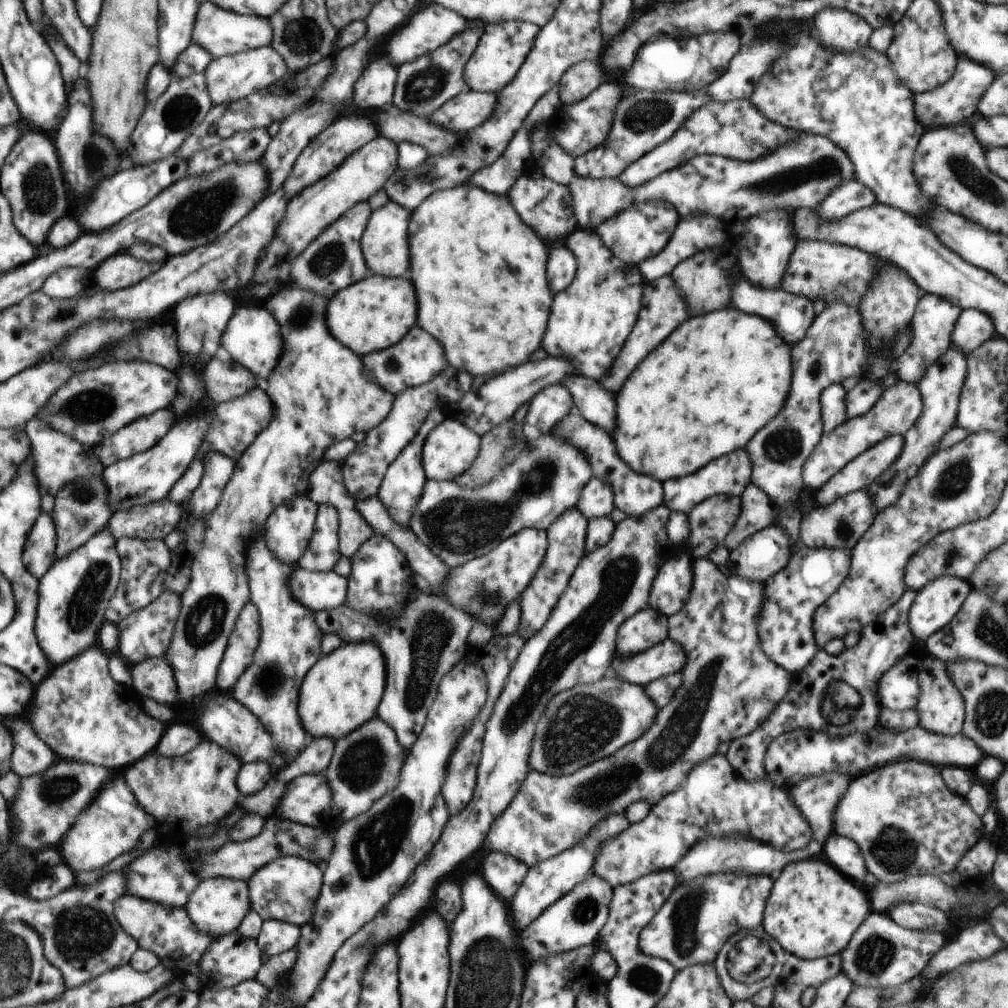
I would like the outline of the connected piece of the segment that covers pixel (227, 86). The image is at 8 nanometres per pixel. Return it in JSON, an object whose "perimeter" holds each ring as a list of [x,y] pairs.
{"perimeter":[[[270,45],[231,55],[215,58],[204,74],[207,89],[214,105],[228,105],[231,102],[250,97],[252,93],[267,89],[287,72],[284,59]]]}

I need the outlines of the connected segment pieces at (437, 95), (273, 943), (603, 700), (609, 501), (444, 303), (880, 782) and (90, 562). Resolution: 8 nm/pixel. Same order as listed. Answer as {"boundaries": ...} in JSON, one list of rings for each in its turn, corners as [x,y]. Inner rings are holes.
{"boundaries":[[[[467,19],[469,25],[463,31],[455,34],[448,42],[440,45],[431,53],[424,54],[410,63],[404,63],[397,68],[393,103],[400,110],[408,111],[419,117],[428,117],[447,100],[457,94],[470,90],[463,77],[463,70],[467,60],[477,47],[478,41],[485,29],[485,24],[480,19]]],[[[268,919],[263,921],[256,940],[265,958],[275,957],[297,946],[302,928],[292,923]]],[[[608,675],[595,683],[576,685],[557,694],[536,725],[529,759],[530,770],[564,776],[606,758],[644,736],[654,724],[659,708],[642,685]]],[[[592,477],[582,489],[576,508],[588,519],[609,517],[614,510],[613,490],[608,482]]],[[[456,186],[450,190],[436,190],[434,194],[430,194],[414,212],[410,218],[408,226],[408,236],[410,236],[410,278],[416,290],[416,298],[418,298],[418,316],[416,322],[418,327],[426,330],[430,336],[434,336],[446,352],[448,358],[448,366],[464,370],[468,370],[474,376],[494,376],[500,374],[508,368],[514,368],[522,362],[528,360],[528,356],[540,346],[548,316],[550,316],[550,304],[552,304],[552,294],[548,290],[548,282],[546,282],[546,263],[548,260],[548,246],[537,238],[537,234],[526,226],[516,210],[512,208],[512,203],[506,196],[496,196],[496,194],[488,194],[486,190],[482,190],[479,186]]],[[[899,760],[868,771],[868,774],[862,773],[862,776],[858,775],[852,778],[852,782],[848,785],[844,796],[842,796],[833,812],[833,832],[856,842],[863,854],[867,870],[872,872],[878,880],[884,881],[885,883],[898,882],[909,876],[937,875],[954,871],[955,866],[958,865],[963,854],[985,836],[981,816],[977,815],[974,810],[972,810],[970,803],[965,797],[953,793],[946,786],[944,779],[941,777],[940,769],[932,763],[915,760]]],[[[107,528],[63,559],[56,559],[46,576],[39,578],[38,620],[35,634],[52,666],[64,665],[96,642],[104,610],[121,582],[121,560],[114,535]]]]}

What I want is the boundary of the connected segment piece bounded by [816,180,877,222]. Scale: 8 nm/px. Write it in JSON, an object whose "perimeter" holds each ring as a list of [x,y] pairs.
{"perimeter":[[[848,180],[837,186],[816,208],[817,213],[830,222],[876,202],[875,192],[868,185]]]}

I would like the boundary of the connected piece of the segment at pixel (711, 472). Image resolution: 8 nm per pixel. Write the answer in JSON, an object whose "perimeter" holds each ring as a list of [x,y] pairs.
{"perimeter":[[[738,449],[734,452],[710,462],[708,466],[703,466],[702,470],[697,470],[694,474],[689,474],[690,478],[670,479],[663,482],[663,504],[670,510],[688,514],[692,508],[699,505],[703,500],[714,495],[727,494],[738,496],[751,484],[752,461],[747,450]]]}

